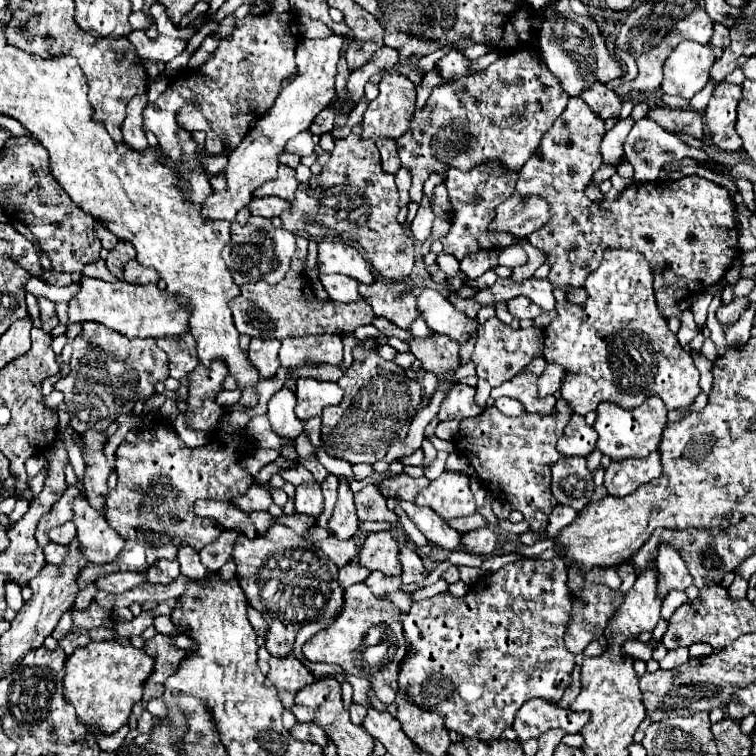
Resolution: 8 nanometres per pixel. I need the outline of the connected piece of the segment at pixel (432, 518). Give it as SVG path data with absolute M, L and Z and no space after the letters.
M401 502L401 506L415 522L415 526L425 534L427 542L439 546L441 550L455 550L461 546L461 532L449 528L443 518L437 518L437 514L431 514L429 510L415 506L413 502Z

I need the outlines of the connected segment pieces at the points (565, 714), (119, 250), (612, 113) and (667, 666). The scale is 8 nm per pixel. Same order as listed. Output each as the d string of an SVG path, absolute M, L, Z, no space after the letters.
M537 698L521 706L513 730L517 732L517 738L521 742L529 738L539 738L549 728L563 728L567 734L579 734L581 726L585 726L589 718L589 712L563 710L557 704L541 702L541 698Z
M119 242L111 252L109 252L109 256L107 256L107 260L105 260L105 266L109 268L109 272L113 274L113 276L117 276L119 280L123 278L123 266L129 262L129 260L133 260L135 258L135 250L133 250L133 246L129 246L129 244L125 244L125 242Z
M603 84L593 86L593 90L587 90L585 94L581 94L581 98L603 120L617 118L619 112L621 112L619 96L613 90L609 90L607 86L603 86Z
M685 648L685 650L673 650L673 652L667 652L667 656L661 660L661 668L663 670L671 670L671 668L675 668L675 666L681 666L683 662L687 662L689 660L689 650Z

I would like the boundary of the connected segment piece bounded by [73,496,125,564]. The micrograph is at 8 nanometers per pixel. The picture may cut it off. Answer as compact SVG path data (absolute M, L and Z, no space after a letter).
M83 496L75 498L75 516L77 538L81 542L83 554L93 564L107 564L117 558L123 550L125 540L107 524L107 520L89 506Z

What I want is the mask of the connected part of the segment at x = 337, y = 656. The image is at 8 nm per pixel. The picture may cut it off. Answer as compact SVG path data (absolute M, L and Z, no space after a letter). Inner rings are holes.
M353 584L345 592L345 606L341 614L311 640L303 644L303 654L311 662L337 664L353 676L367 678L377 698L389 706L393 704L393 678L397 678L397 666L405 656L405 638L399 624L399 608L387 598L375 596L365 584ZM377 634L377 644L367 644L365 636Z

